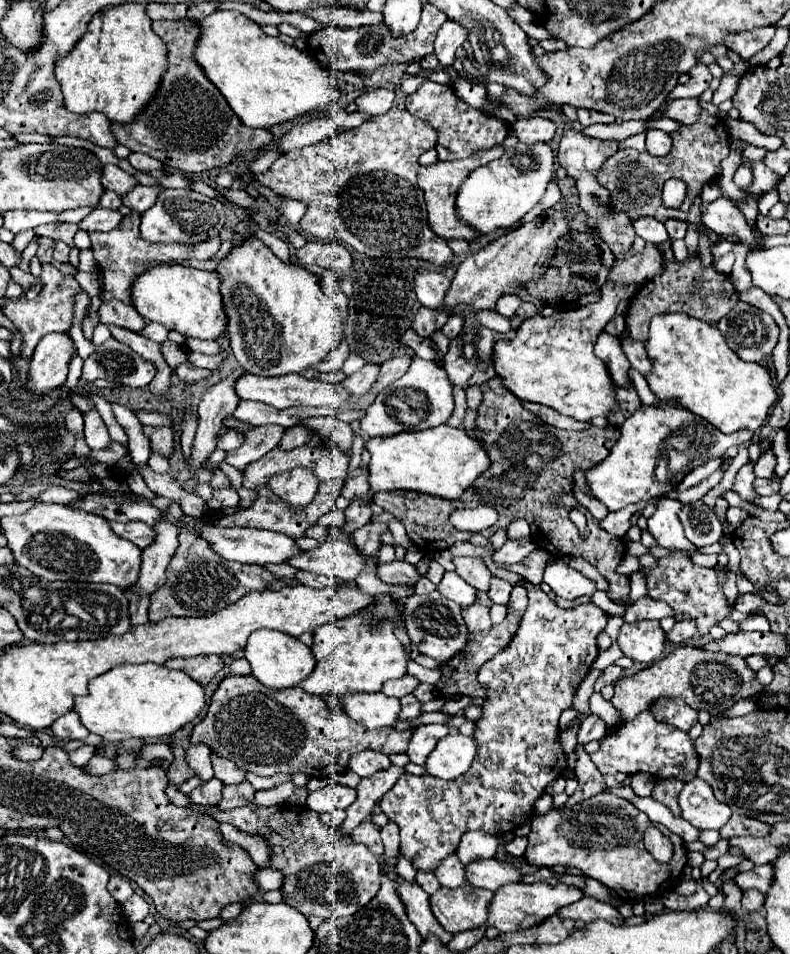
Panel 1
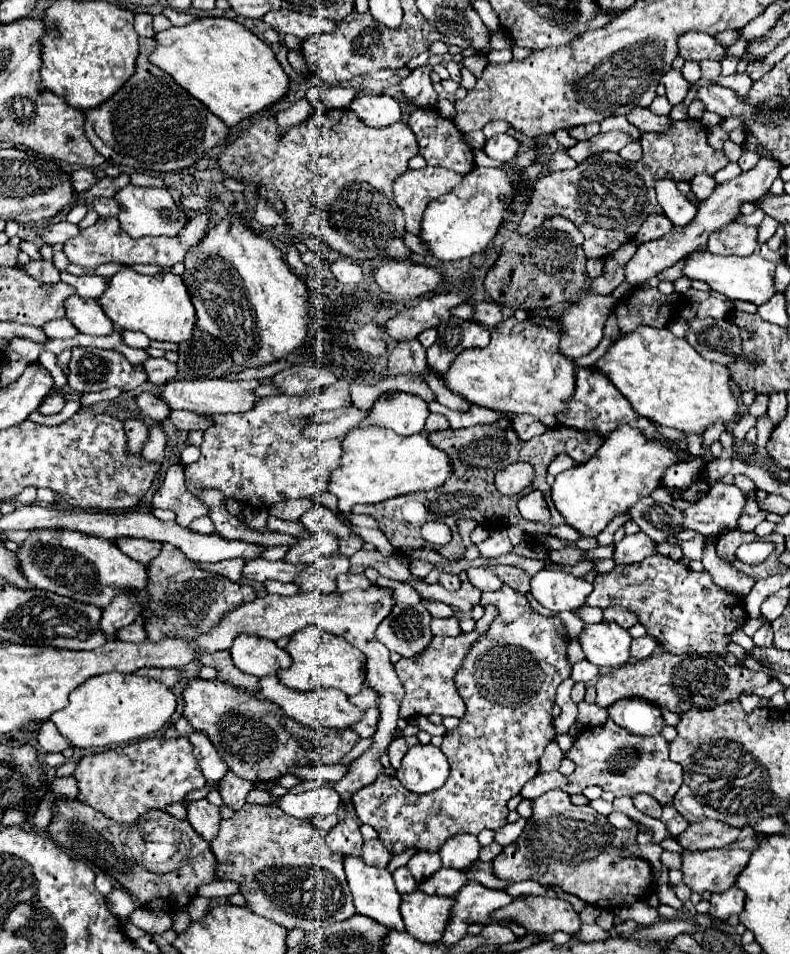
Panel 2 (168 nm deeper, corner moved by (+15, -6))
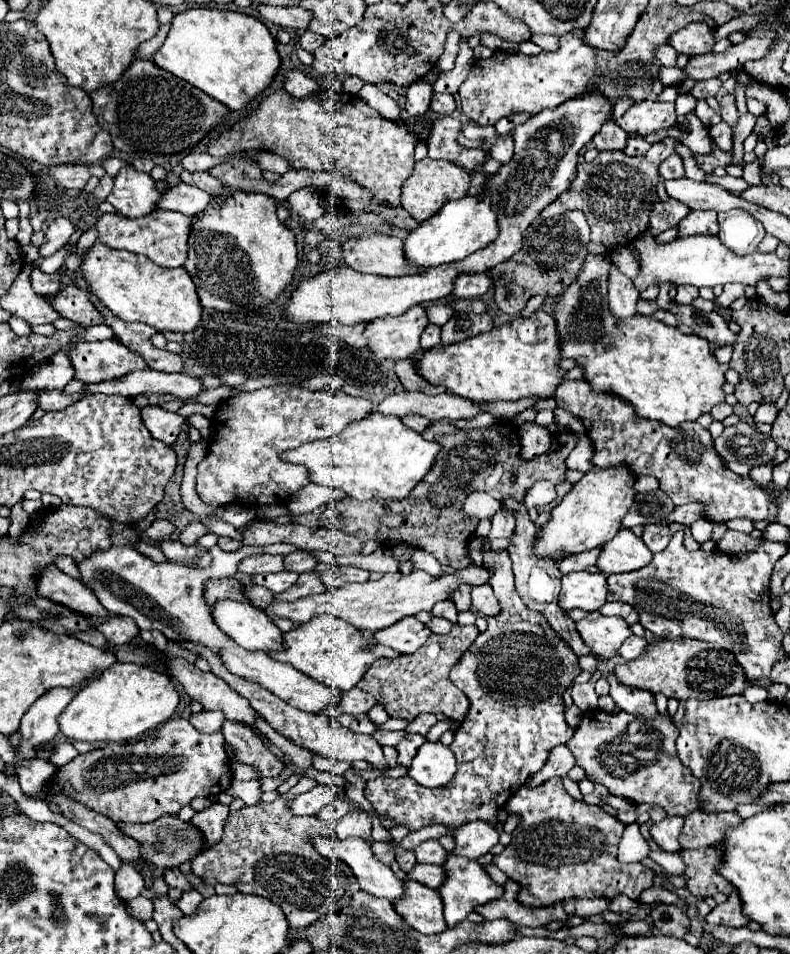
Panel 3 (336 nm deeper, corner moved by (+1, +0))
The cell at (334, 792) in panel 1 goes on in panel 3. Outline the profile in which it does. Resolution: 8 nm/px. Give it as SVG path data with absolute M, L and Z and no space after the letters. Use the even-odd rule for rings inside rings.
M315 785L307 793L297 795L291 801L291 811L295 815L317 815L325 805L329 805L337 797L337 787L331 785Z

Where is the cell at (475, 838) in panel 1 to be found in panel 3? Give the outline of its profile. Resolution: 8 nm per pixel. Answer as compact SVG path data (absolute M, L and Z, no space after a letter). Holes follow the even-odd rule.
M473 821L459 827L453 833L453 839L455 839L455 849L453 849L455 855L477 861L485 853L489 853L491 847L499 843L499 833L493 825L485 821Z

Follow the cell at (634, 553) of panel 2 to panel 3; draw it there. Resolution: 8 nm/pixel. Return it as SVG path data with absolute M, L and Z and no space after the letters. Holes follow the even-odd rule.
M621 529L611 541L603 545L603 551L597 559L597 567L601 573L627 573L639 567L645 567L651 561L653 553L643 543L641 537L637 537L629 529Z

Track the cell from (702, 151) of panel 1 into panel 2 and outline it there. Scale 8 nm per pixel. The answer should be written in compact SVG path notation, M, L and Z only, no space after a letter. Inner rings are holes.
M697 119L677 121L665 133L643 133L639 143L643 157L637 163L621 159L619 153L599 153L587 157L575 169L541 177L529 201L529 233L549 217L567 217L585 237L585 257L605 259L633 239L647 215L663 213L653 189L657 179L669 177L675 183L691 181L697 173L715 175L729 163L723 151L707 143L707 129Z

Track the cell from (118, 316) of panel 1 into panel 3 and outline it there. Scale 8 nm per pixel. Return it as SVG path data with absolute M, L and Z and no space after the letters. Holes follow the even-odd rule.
M77 285L63 287L51 305L61 313L61 317L67 317L79 325L103 323L103 313L99 313L99 309L93 305L91 291L79 289Z

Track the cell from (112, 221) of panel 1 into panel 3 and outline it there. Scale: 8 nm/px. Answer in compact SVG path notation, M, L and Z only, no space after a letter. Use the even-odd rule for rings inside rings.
M67 217L53 219L45 231L45 243L39 249L41 257L53 255L57 249L61 249L71 239L73 231L75 231L75 225Z

